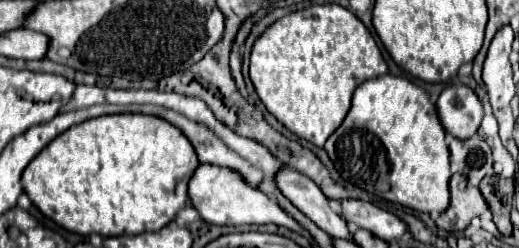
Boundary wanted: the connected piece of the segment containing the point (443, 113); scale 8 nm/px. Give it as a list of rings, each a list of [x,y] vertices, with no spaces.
[[[448,85],[440,93],[436,109],[446,133],[452,133],[458,139],[476,135],[484,117],[482,103],[468,85]]]

